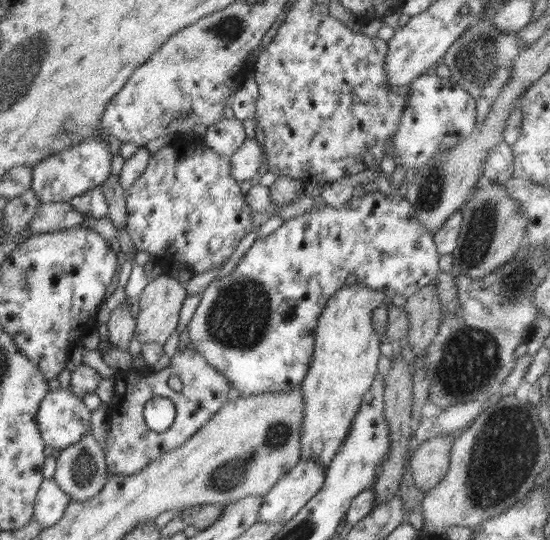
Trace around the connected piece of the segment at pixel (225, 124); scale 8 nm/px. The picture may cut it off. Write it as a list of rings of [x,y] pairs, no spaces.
[[[225,118],[207,127],[204,142],[212,151],[231,158],[245,141],[245,129],[237,118]]]

